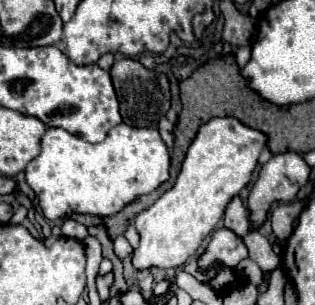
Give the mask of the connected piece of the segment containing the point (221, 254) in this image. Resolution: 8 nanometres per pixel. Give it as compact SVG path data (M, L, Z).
M216 229L206 245L206 251L198 257L198 271L206 273L210 267L230 267L234 269L242 259L248 257L248 251L240 237L230 229Z

